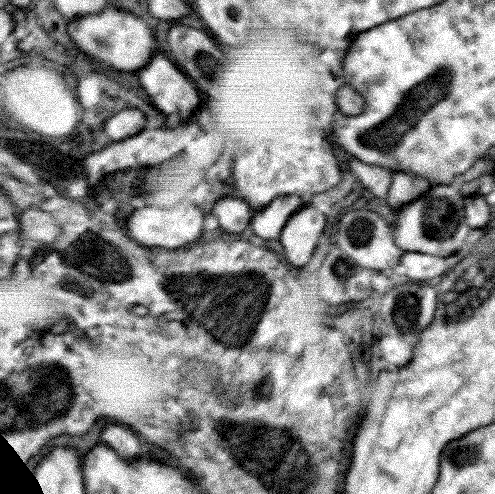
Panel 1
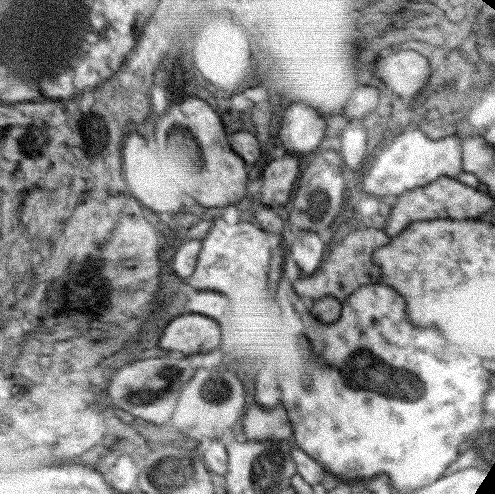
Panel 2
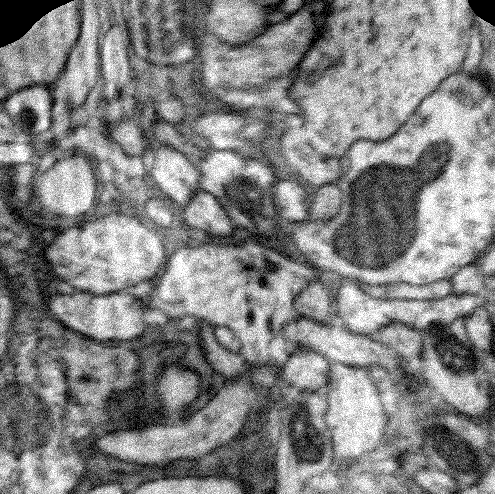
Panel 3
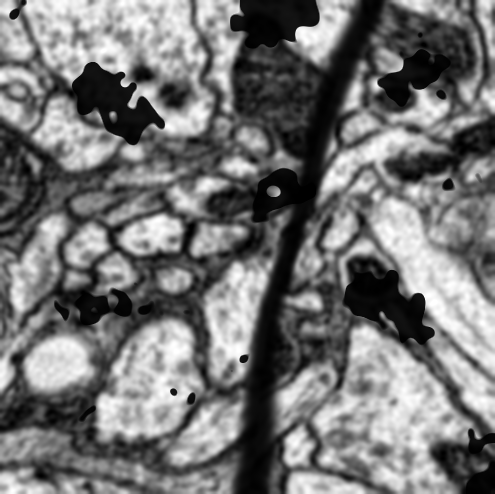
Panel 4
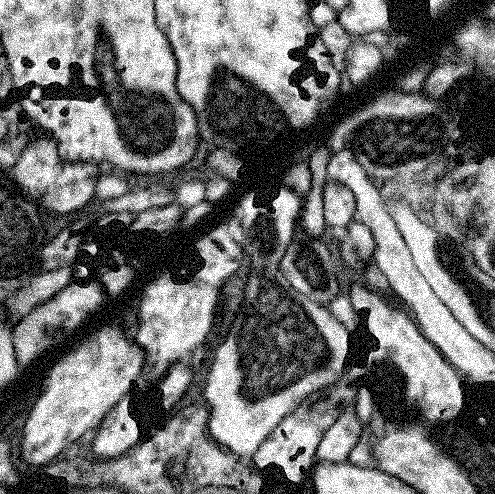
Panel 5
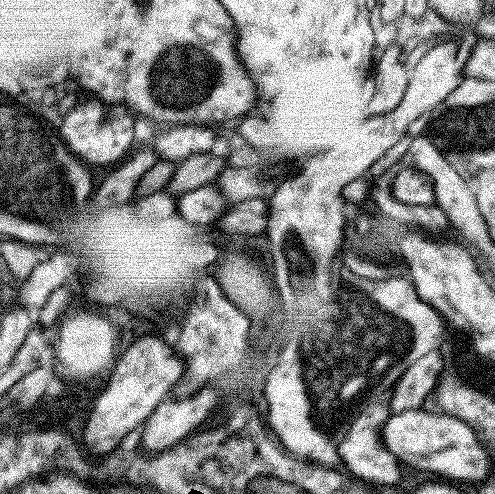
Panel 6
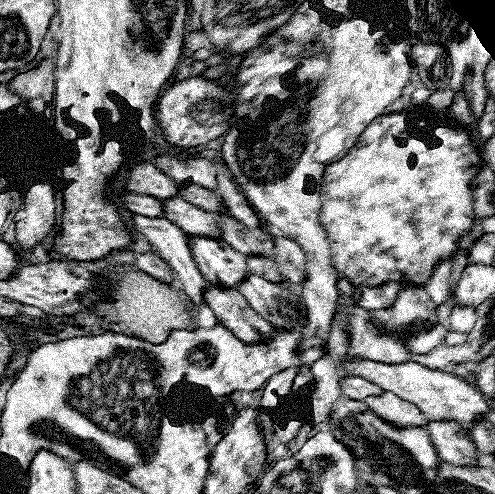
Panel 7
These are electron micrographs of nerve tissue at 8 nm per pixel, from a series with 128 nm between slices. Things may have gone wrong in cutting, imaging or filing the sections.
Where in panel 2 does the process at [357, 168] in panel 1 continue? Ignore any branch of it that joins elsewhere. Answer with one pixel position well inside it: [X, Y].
[266, 392]

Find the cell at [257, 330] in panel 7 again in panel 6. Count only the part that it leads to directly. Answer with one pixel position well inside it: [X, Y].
[250, 217]

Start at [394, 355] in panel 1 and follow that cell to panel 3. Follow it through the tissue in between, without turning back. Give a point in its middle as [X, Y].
[438, 483]

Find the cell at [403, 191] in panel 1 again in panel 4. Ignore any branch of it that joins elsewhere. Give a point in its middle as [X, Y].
[356, 127]

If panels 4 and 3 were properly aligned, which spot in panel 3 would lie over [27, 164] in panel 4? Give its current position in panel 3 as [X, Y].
[186, 56]

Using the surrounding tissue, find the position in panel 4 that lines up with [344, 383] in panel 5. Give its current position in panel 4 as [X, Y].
[318, 389]

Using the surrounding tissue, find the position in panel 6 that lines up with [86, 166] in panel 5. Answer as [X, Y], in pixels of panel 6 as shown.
[121, 116]

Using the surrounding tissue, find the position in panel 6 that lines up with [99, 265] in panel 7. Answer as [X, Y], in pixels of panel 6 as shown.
[194, 291]

